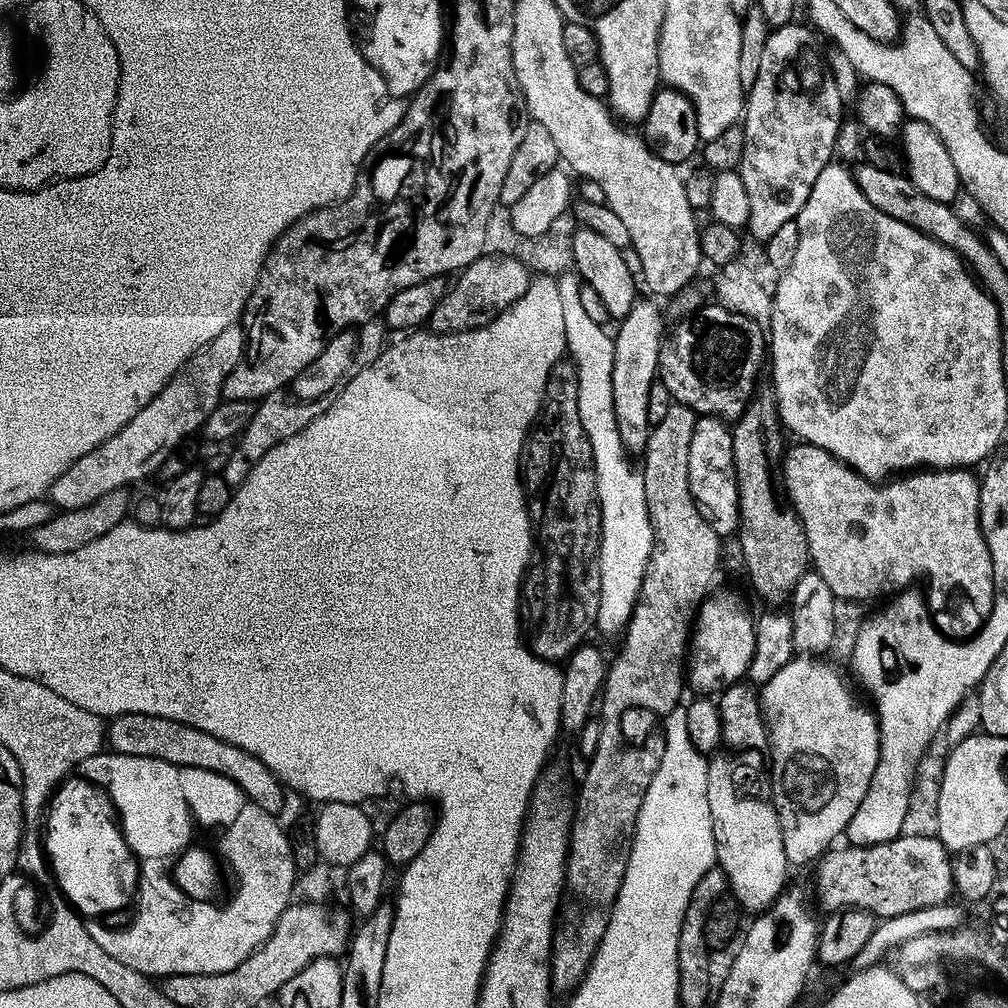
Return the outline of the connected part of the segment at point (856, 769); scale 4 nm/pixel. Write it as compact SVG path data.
M796 654L774 678L770 678L762 686L759 693L761 705L768 721L768 734L770 737L770 800L778 814L778 822L782 830L782 846L786 850L789 865L808 864L819 860L829 849L837 843L839 836L843 837L848 830L850 818L858 814L858 806L862 806L862 798L866 798L866 790L870 790L870 778L874 778L874 770L880 761L880 726L878 717L871 707L856 701L850 685L844 681L844 676L832 664L827 664L824 658L817 658L812 654Z

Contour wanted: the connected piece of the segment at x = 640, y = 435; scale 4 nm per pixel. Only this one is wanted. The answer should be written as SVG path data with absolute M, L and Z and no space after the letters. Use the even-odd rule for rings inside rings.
M637 299L636 305L619 321L620 329L614 332L614 374L612 393L614 394L614 418L618 422L618 434L625 449L632 454L643 453L650 425L646 414L646 402L650 402L650 386L657 383L658 354L666 335L664 320L655 299Z

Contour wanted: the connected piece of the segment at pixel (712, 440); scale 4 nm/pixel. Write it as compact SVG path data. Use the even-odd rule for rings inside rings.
M717 416L697 417L689 447L689 485L691 496L700 505L711 528L721 538L739 531L740 512L737 509L737 476L733 466L733 440L729 425Z

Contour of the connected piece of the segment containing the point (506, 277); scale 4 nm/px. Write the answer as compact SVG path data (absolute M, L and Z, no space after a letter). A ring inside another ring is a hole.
M485 254L479 256L473 264L463 269L455 277L455 280L456 285L453 283L447 289L445 296L438 302L438 306L432 314L430 319L431 331L447 334L449 332L469 332L475 328L486 326L494 318L503 314L514 302L518 302L518 298L522 298L522 294L526 294L530 283L530 270L521 260L515 260L512 256Z

